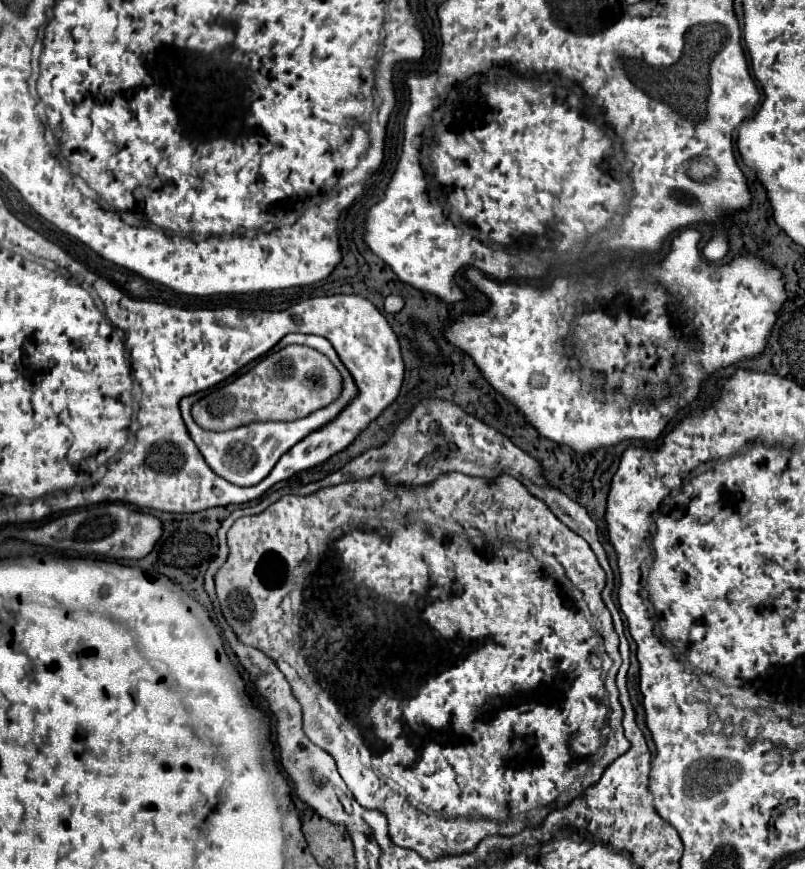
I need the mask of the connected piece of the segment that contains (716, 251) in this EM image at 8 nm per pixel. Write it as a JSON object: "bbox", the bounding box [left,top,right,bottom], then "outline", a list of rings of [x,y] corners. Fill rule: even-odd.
{"bbox":[703,234,729,262],"outline":[[[717,234],[717,236],[715,236],[713,240],[709,240],[707,246],[703,248],[703,256],[705,256],[707,260],[711,260],[711,262],[717,262],[717,260],[721,260],[721,258],[727,254],[727,250],[729,250],[729,244],[727,244],[725,236],[723,236],[723,234]]]}

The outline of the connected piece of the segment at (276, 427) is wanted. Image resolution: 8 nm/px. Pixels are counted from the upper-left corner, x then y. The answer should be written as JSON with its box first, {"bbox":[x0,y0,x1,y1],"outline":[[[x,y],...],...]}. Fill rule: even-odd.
{"bbox":[179,334,357,486],"outline":[[[287,334],[283,338],[283,342],[279,342],[273,350],[281,350],[289,344],[301,344],[301,346],[309,346],[321,354],[325,354],[333,364],[335,368],[339,368],[341,376],[343,376],[343,396],[339,400],[335,400],[335,404],[323,408],[323,410],[317,410],[313,412],[311,416],[307,418],[299,418],[299,420],[293,420],[293,422],[251,422],[251,424],[245,424],[245,426],[239,426],[239,428],[233,428],[233,430],[225,430],[225,432],[211,432],[211,430],[203,430],[201,426],[195,424],[193,416],[191,416],[191,404],[195,402],[195,394],[191,396],[185,396],[179,406],[181,406],[181,416],[189,428],[189,434],[193,438],[193,442],[197,444],[199,452],[203,454],[205,462],[211,466],[211,470],[215,470],[219,476],[223,476],[225,480],[237,484],[237,486],[253,486],[253,484],[259,484],[271,470],[273,466],[277,464],[277,460],[289,450],[293,448],[297,442],[301,442],[305,436],[309,436],[311,432],[323,428],[329,420],[335,420],[343,408],[347,408],[355,398],[357,398],[357,386],[355,386],[355,380],[353,376],[347,372],[347,368],[343,366],[343,362],[339,360],[337,352],[333,350],[333,346],[329,344],[329,340],[325,338],[319,338],[319,336],[307,336],[307,334]]]}

